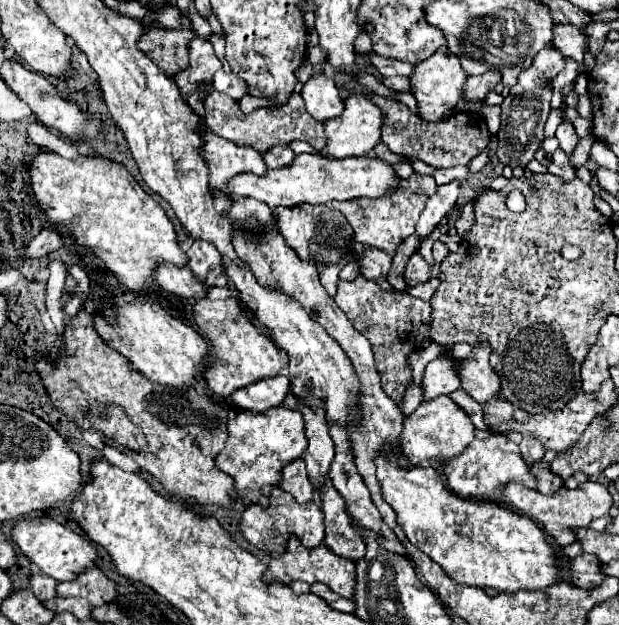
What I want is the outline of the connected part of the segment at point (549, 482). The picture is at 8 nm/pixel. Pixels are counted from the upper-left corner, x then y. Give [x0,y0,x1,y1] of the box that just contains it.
[532,462,562,492]

